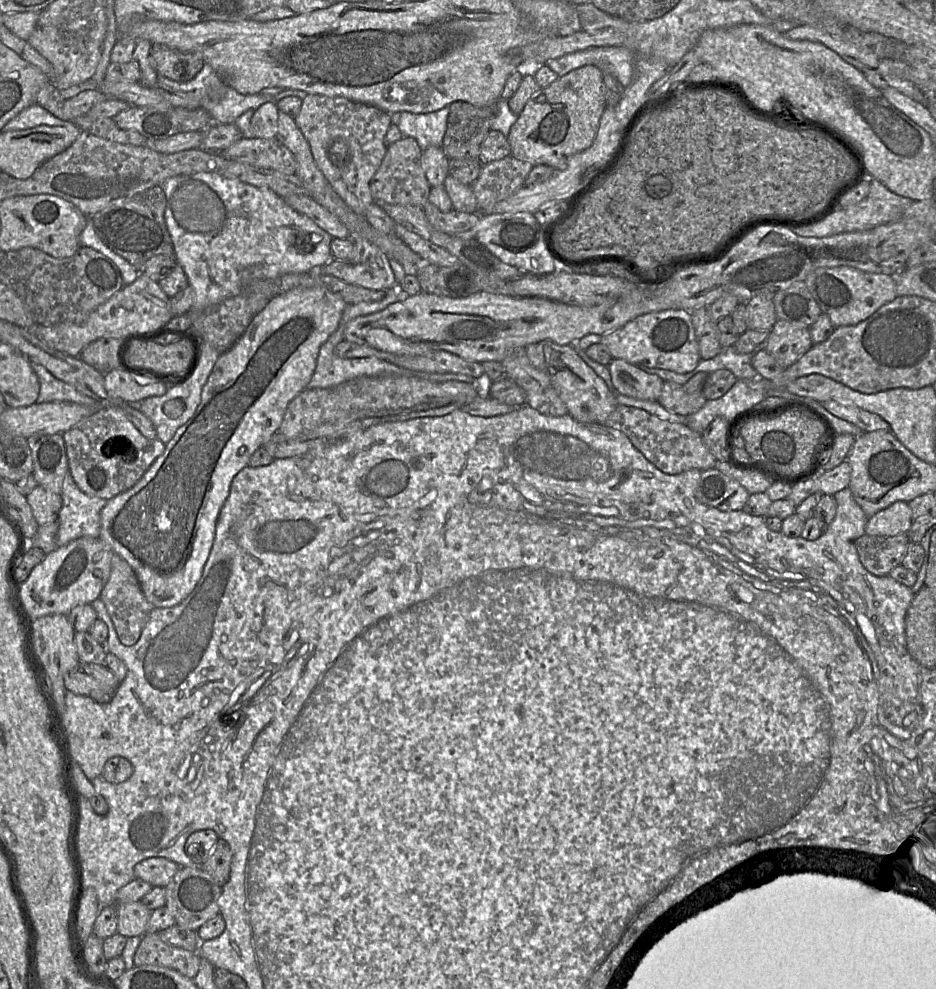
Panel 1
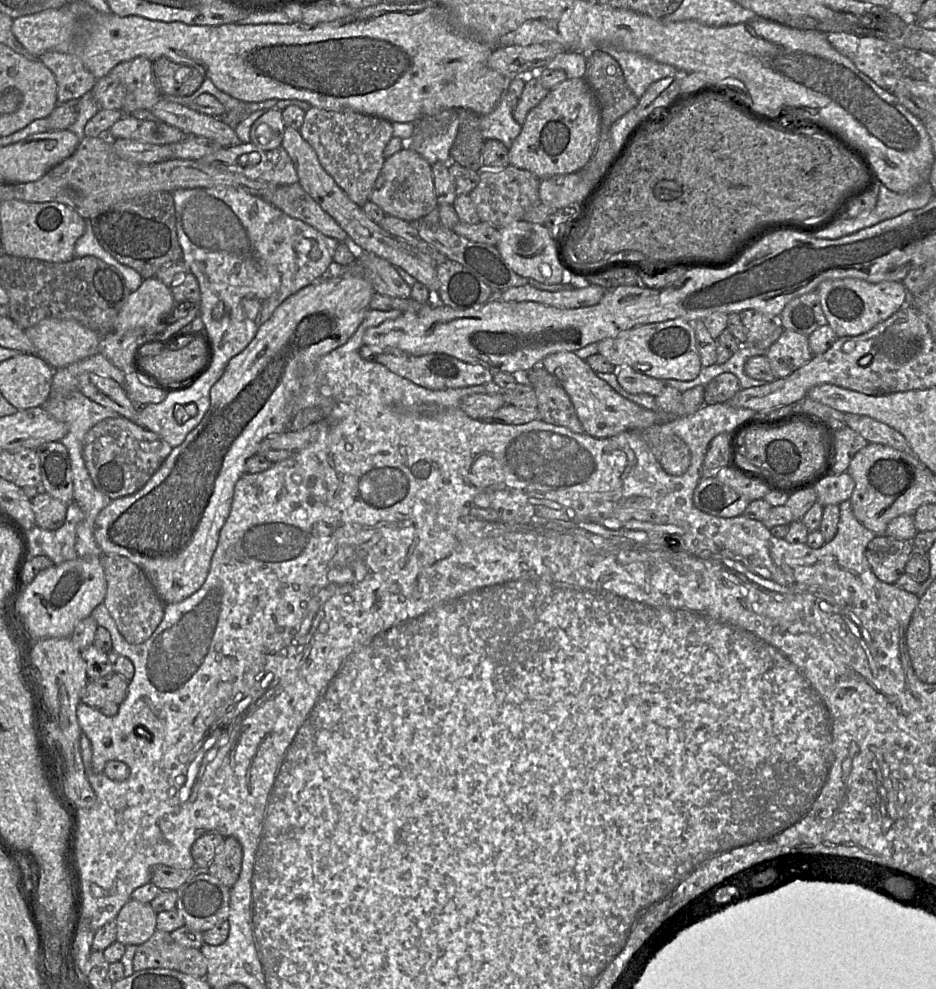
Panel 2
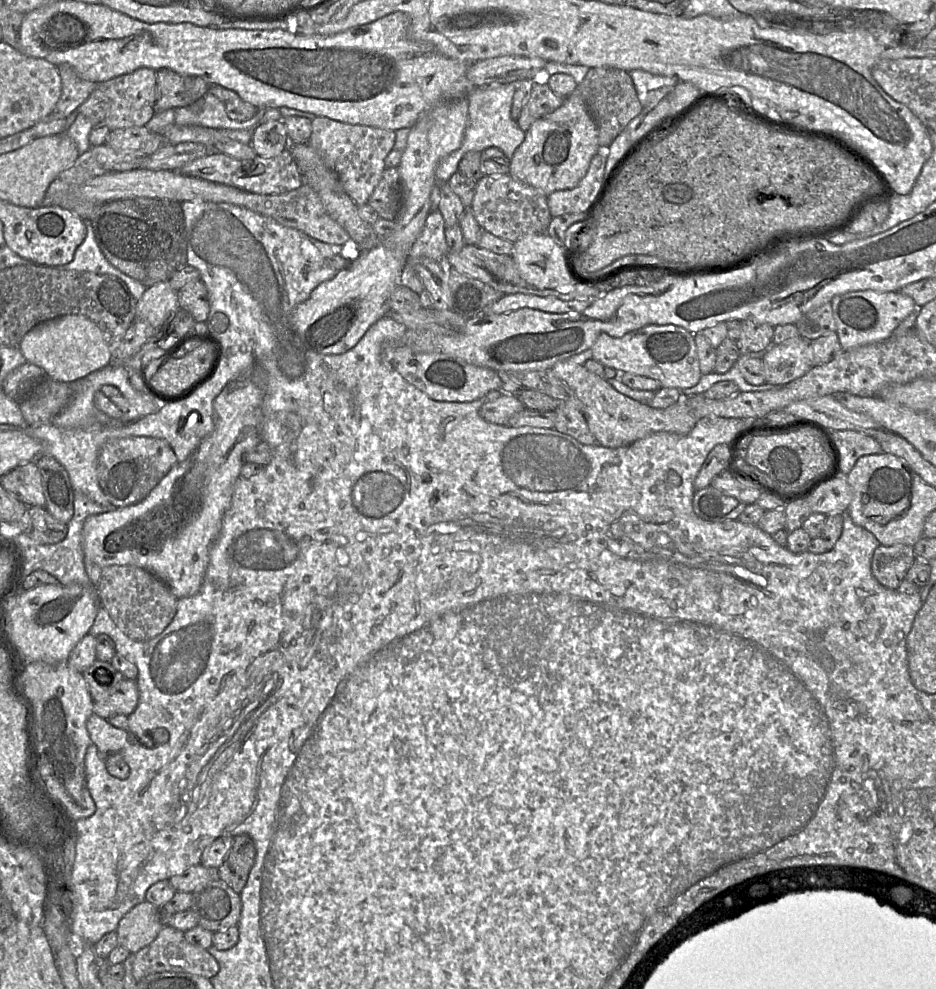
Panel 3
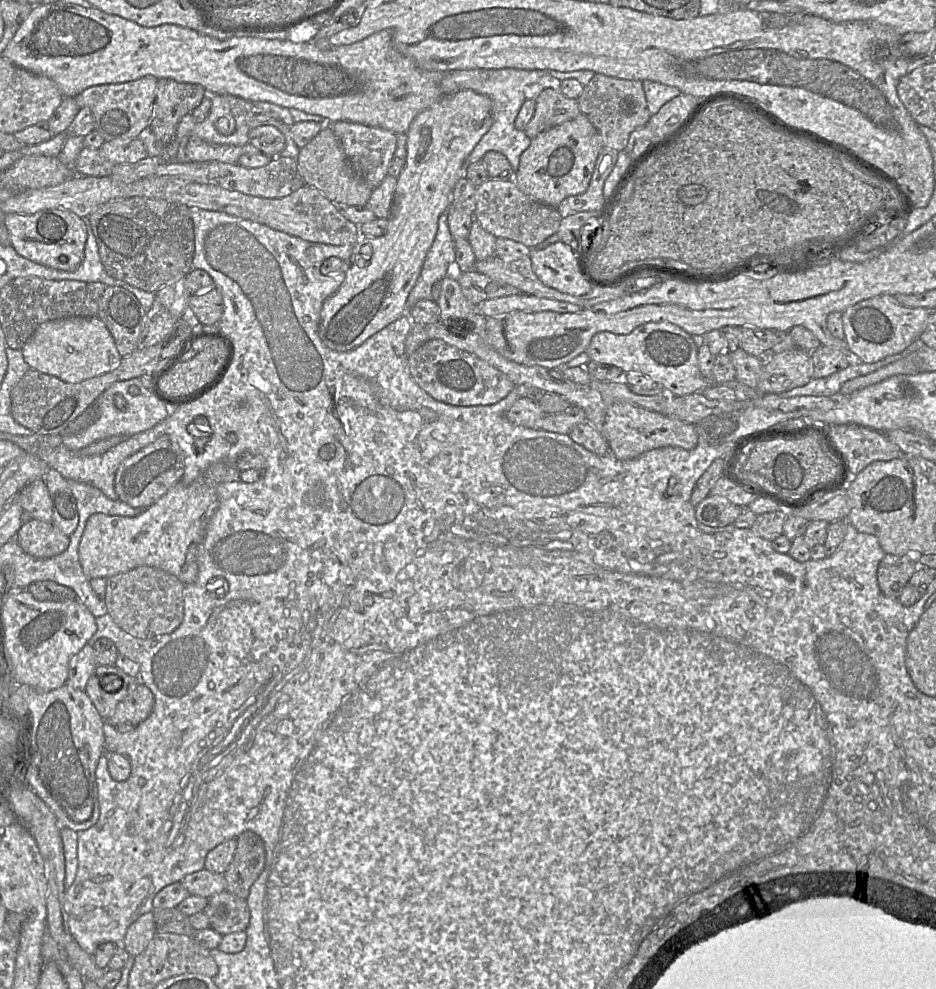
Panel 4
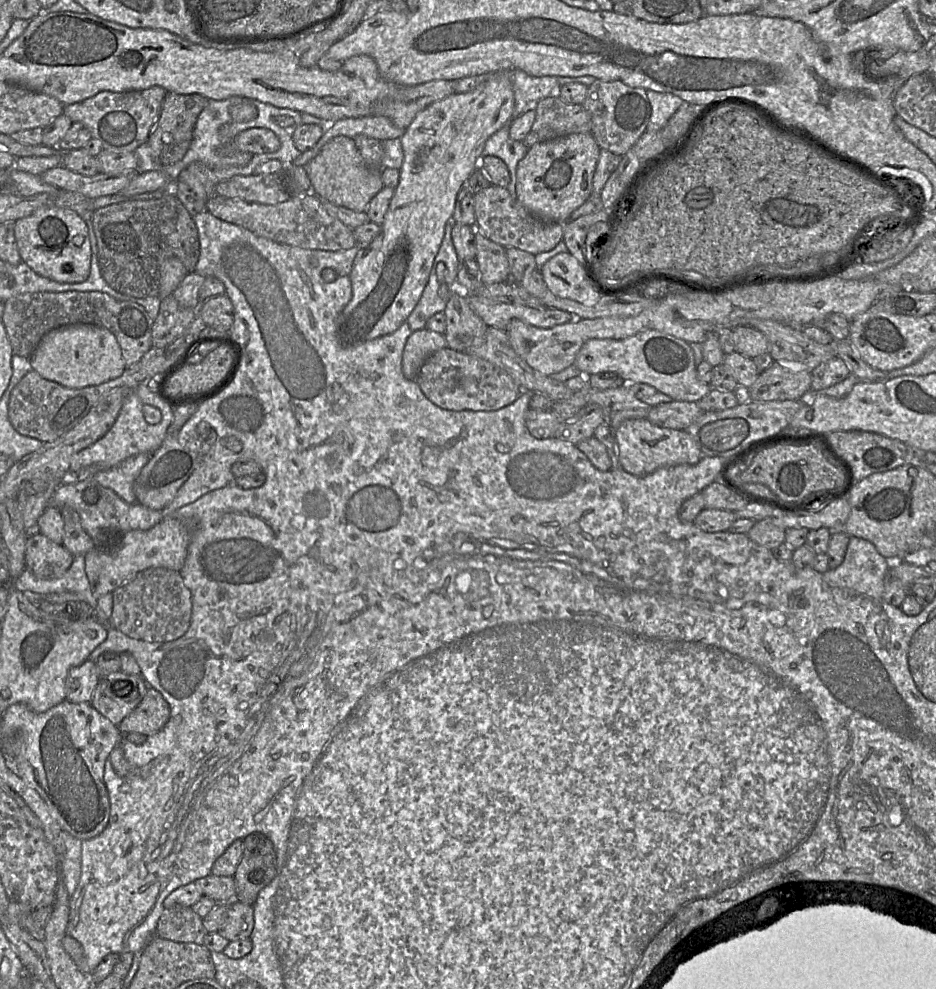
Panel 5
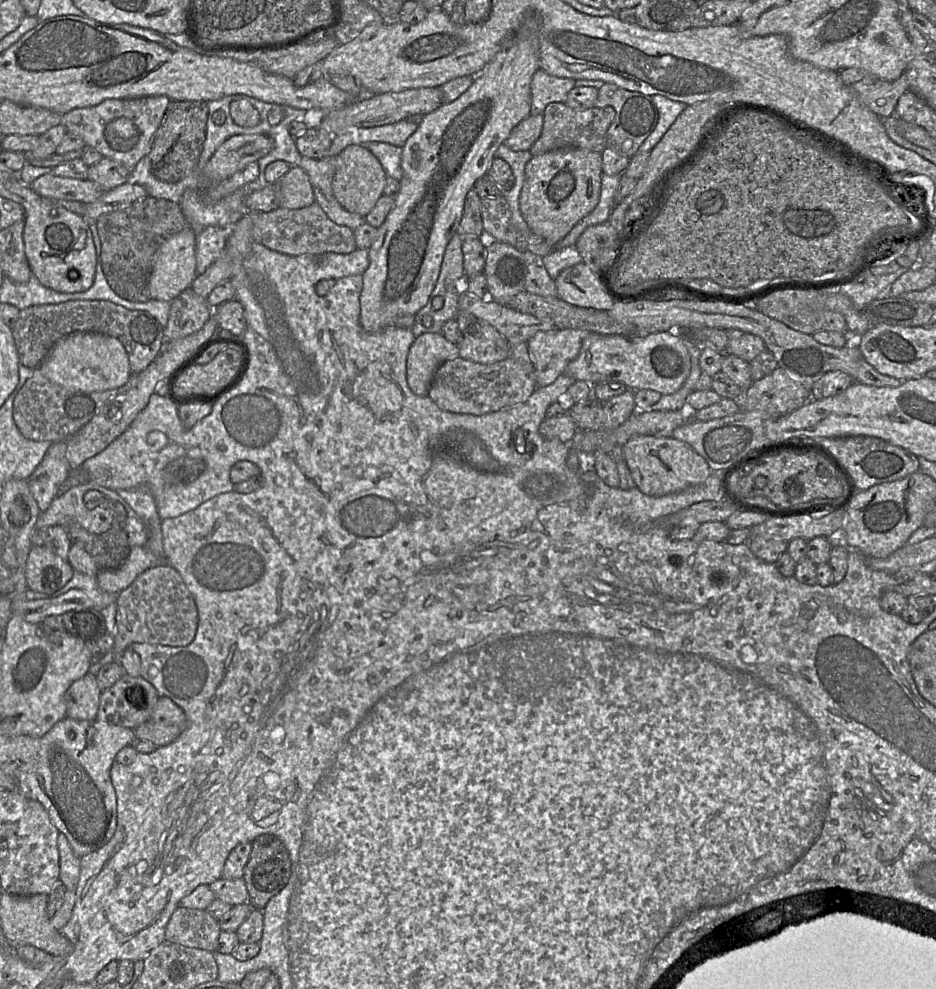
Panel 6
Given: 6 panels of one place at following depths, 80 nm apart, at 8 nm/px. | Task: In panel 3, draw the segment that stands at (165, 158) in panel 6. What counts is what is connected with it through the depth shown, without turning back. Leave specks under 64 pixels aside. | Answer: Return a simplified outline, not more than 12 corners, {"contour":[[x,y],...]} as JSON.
{"contour":[[157,70],[154,114],[189,106],[210,86]]}

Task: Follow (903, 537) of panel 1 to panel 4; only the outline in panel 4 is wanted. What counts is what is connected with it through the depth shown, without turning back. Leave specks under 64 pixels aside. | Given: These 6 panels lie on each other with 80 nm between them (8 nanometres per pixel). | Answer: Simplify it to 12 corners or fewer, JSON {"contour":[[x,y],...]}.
{"contour":[[919,553],[886,554],[877,570],[884,595],[899,598]]}

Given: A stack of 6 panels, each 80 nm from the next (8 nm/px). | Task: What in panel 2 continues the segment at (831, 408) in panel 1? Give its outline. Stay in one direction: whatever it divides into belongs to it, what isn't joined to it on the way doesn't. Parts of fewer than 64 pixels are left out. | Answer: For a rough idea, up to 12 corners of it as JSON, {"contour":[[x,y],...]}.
{"contour":[[844,413],[868,443],[916,457],[898,431],[869,416]]}

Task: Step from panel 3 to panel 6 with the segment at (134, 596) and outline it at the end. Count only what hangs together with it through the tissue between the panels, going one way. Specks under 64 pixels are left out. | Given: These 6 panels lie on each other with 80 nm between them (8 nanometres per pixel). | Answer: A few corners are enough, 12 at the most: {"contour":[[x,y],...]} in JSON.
{"contour":[[168,564],[117,595],[114,661],[135,642],[194,640],[197,608]]}

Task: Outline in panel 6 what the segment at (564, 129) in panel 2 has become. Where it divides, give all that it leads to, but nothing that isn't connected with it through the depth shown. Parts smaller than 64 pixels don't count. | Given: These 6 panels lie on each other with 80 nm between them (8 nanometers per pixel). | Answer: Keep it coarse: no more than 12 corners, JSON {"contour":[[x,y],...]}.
{"contour":[[601,153],[533,156],[519,197],[557,245],[597,206]]}

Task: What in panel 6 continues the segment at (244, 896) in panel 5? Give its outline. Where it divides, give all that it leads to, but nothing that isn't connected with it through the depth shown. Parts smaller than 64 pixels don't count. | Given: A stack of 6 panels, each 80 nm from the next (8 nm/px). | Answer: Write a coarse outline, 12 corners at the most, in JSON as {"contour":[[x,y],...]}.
{"contour":[[275,835],[254,839],[242,879],[262,911],[293,875]]}

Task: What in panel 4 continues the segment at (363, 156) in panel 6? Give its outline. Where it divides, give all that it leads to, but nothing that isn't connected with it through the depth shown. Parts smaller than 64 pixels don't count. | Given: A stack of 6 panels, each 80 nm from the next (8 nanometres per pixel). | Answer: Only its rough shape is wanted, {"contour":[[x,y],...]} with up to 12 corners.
{"contour":[[323,127],[299,149],[304,185],[329,201],[366,206],[373,192]]}

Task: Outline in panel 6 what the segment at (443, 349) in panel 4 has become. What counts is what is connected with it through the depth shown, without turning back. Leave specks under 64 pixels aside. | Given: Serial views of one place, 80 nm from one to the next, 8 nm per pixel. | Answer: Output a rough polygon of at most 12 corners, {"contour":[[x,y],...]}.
{"contour":[[532,362],[438,367],[427,396],[480,416],[527,401]]}

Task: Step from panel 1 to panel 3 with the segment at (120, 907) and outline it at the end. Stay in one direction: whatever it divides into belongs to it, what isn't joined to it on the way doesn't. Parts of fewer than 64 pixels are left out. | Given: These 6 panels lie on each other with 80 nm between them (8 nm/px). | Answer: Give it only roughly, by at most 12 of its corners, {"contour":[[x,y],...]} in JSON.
{"contour":[[144,901],[119,921],[118,943],[137,953],[155,940],[160,909]]}

